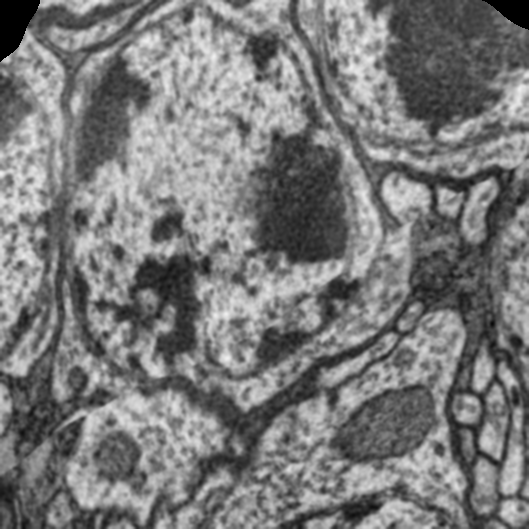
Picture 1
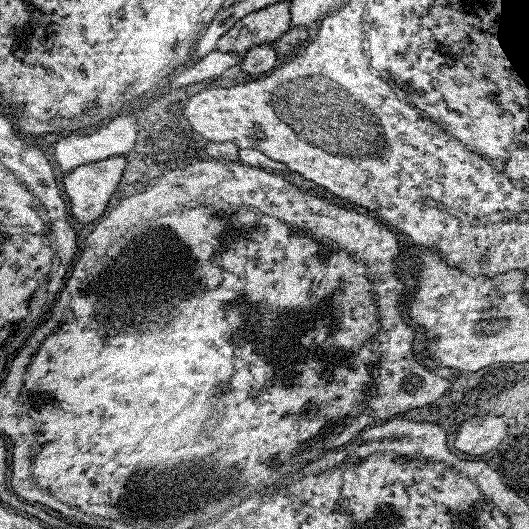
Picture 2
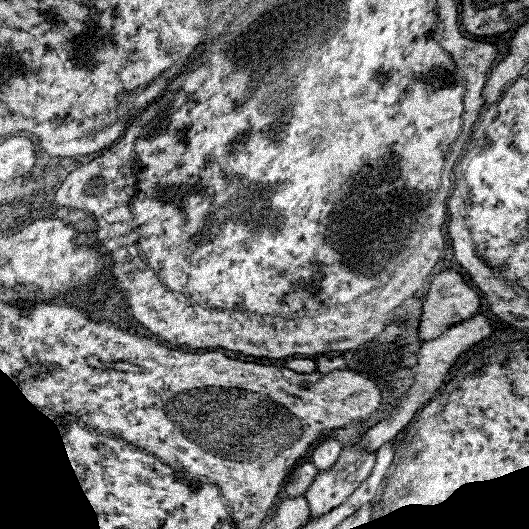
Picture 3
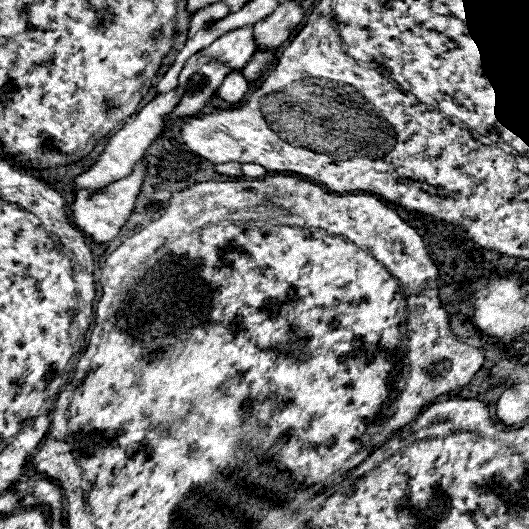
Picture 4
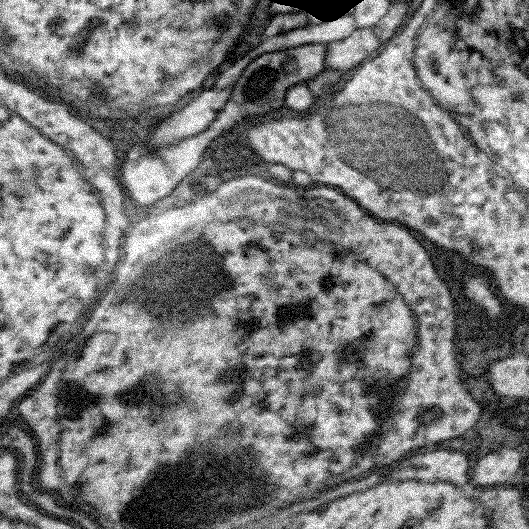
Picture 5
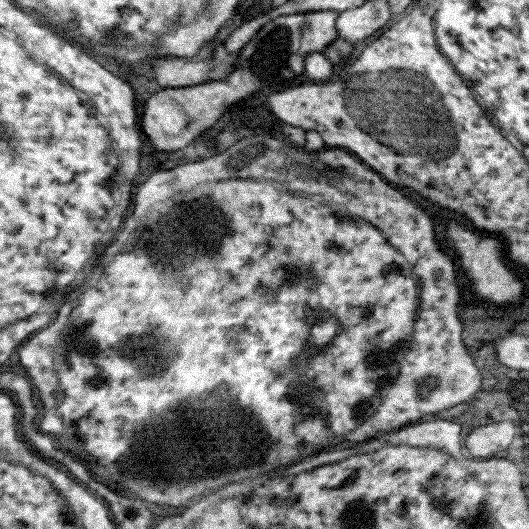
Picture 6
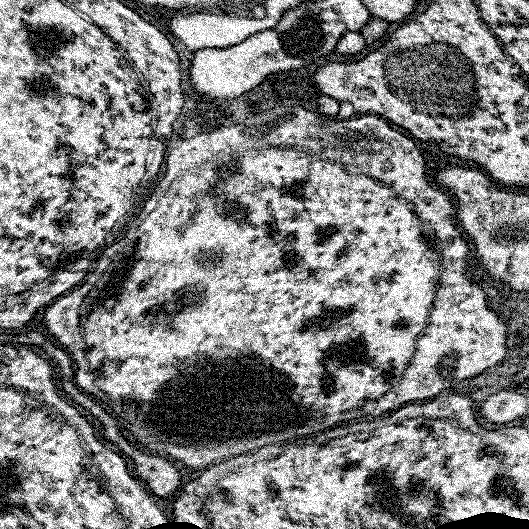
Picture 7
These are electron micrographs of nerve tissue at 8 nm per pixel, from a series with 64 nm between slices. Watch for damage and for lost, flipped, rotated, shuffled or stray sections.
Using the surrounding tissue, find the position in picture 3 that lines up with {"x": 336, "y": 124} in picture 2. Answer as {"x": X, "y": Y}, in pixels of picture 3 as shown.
{"x": 233, "y": 419}

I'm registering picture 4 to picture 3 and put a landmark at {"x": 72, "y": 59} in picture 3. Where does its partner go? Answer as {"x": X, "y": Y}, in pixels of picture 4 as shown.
{"x": 450, "y": 497}

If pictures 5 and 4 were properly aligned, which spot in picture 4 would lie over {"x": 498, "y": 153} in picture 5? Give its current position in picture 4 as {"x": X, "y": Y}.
{"x": 440, "y": 99}

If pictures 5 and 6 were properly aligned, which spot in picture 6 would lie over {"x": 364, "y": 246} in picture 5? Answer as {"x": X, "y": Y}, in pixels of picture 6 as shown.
{"x": 371, "y": 211}

